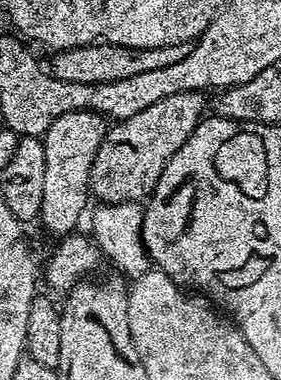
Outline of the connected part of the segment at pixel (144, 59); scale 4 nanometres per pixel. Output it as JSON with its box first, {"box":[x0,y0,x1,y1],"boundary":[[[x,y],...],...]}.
{"box":[53,42,194,84],"boundary":[[[96,42],[92,46],[81,46],[71,50],[60,50],[53,55],[53,77],[72,84],[112,84],[116,80],[128,80],[132,76],[140,76],[144,72],[153,72],[159,68],[168,68],[188,52],[192,52],[194,42],[184,44],[164,44],[160,48],[128,48],[111,42]]]}

